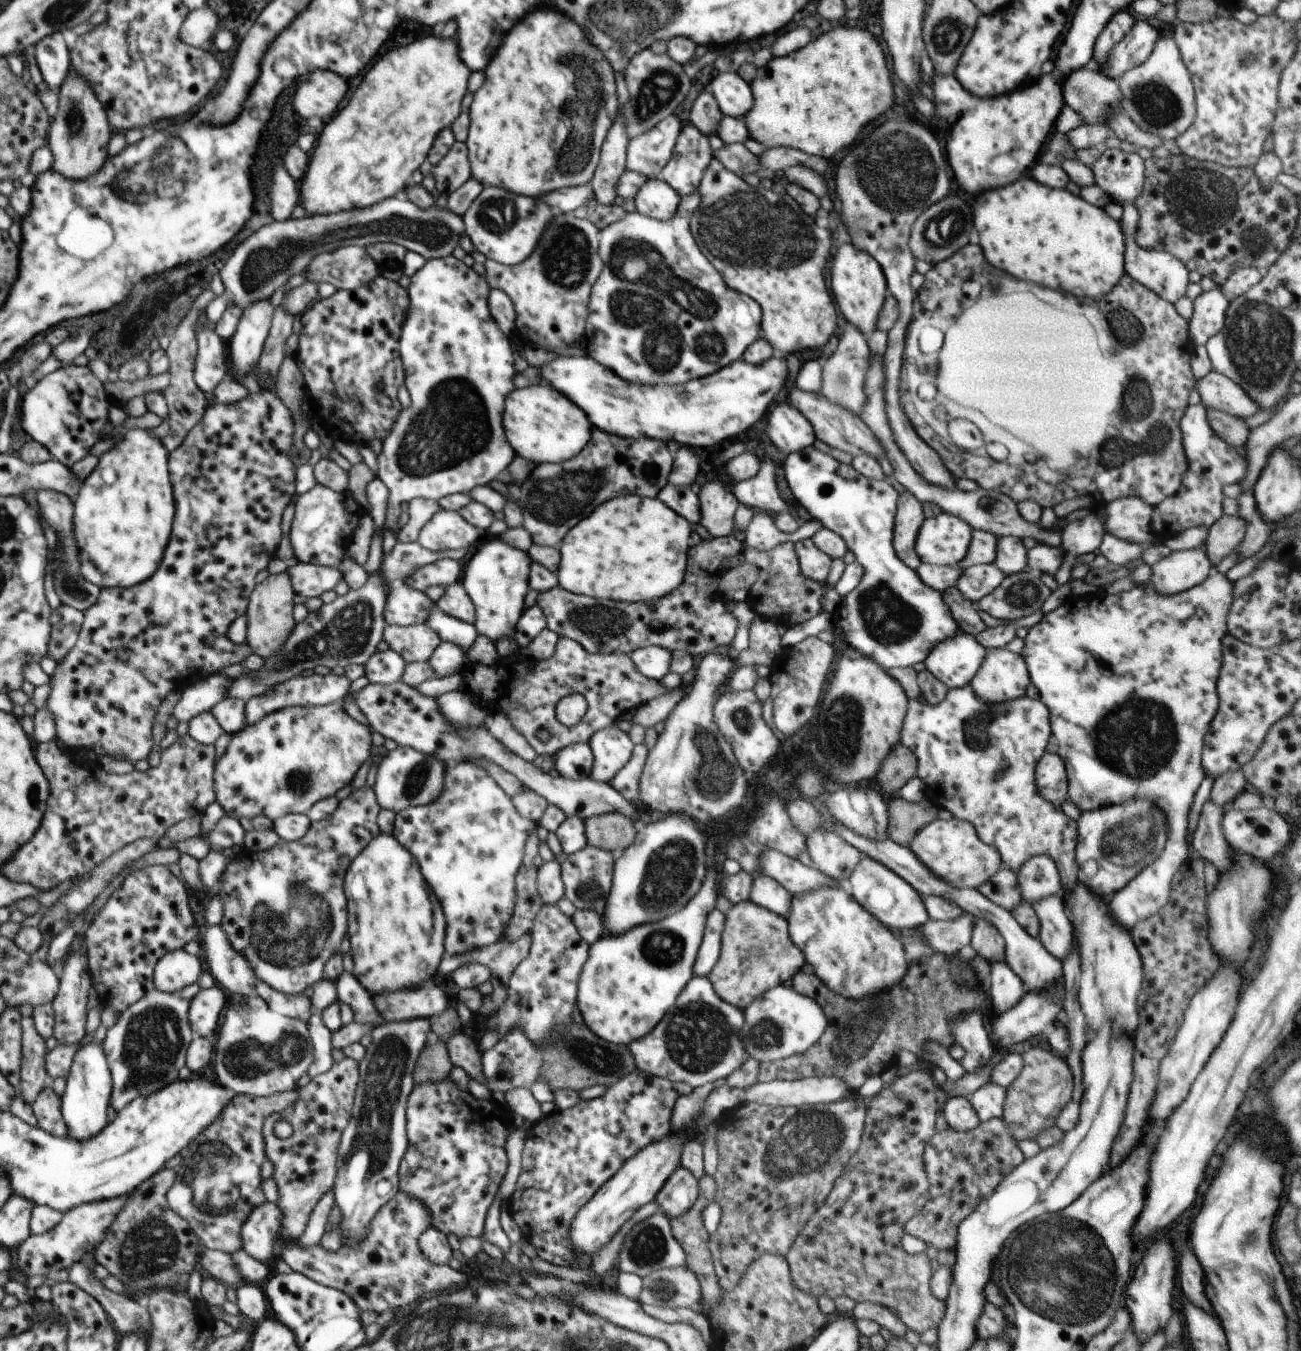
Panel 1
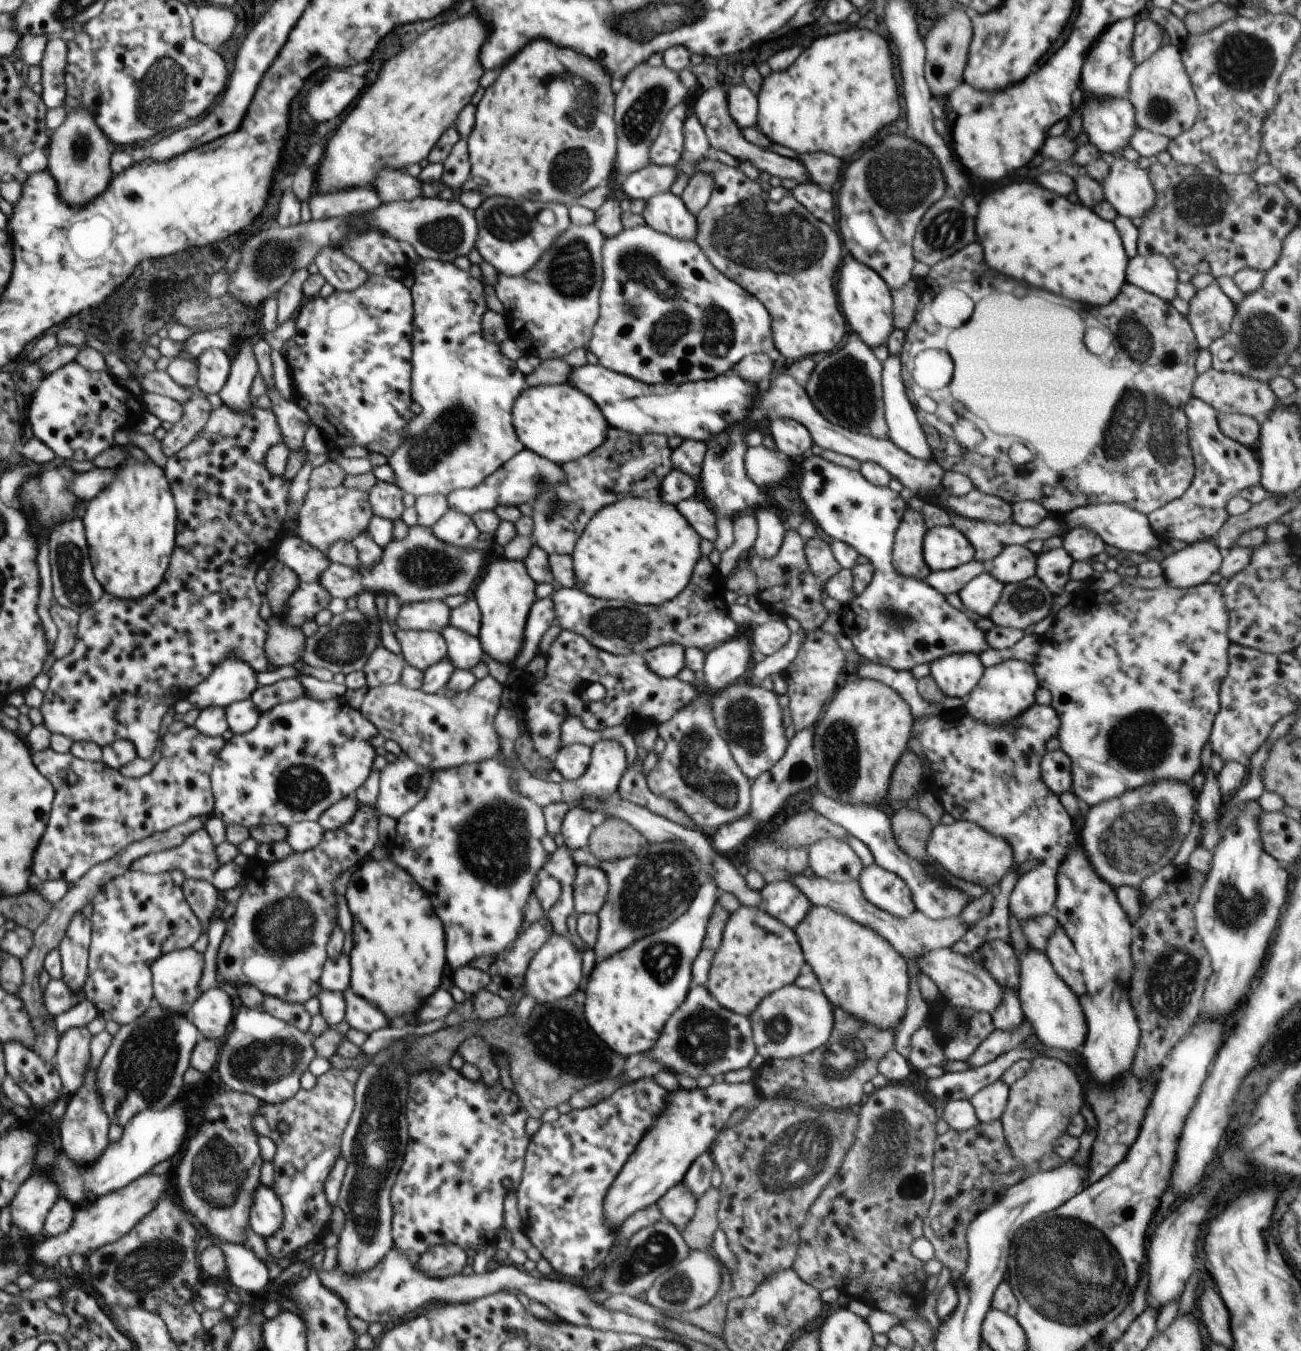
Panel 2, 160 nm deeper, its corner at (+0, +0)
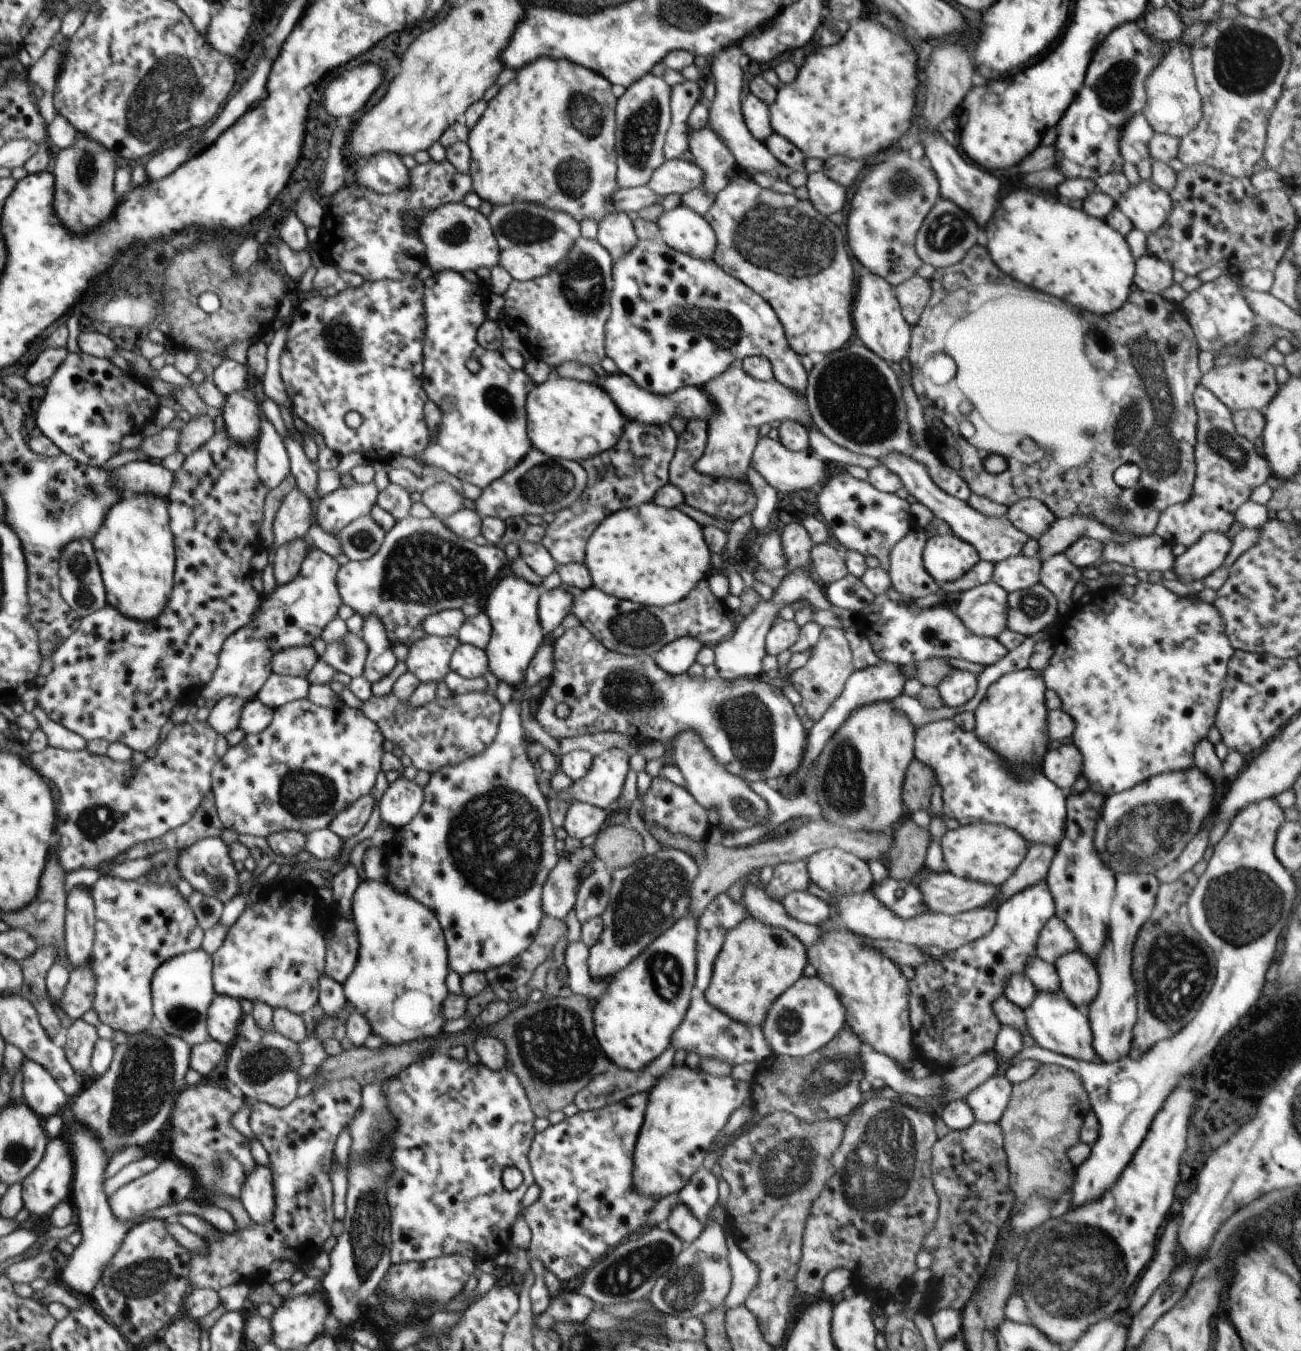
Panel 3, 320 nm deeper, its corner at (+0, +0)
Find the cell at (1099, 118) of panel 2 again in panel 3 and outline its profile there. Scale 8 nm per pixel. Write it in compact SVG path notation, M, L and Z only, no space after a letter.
M1136 113L1123 126L1120 137L1121 155L1125 161L1136 165L1149 156L1149 142L1156 134L1147 118L1142 113Z

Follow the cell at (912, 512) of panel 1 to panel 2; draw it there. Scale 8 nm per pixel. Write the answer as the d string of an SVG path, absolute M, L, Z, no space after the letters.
M908 507L893 544L892 566L899 575L926 582L932 572L923 557L926 531L923 514Z

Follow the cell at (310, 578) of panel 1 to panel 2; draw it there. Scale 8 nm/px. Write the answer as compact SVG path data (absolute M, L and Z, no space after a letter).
M416 524L409 527L402 540L391 539L387 542L377 563L368 566L358 563L351 567L331 562L320 575L320 582L333 598L345 601L358 597L364 590L375 595L386 595L387 598L394 595L399 606L443 601L454 595L470 596L489 563L486 559L485 551L442 542L431 528Z

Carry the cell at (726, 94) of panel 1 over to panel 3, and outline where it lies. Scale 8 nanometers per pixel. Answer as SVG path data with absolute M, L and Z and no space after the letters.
M741 94L741 109L748 130L756 140L764 142L772 133L769 106L754 94Z

